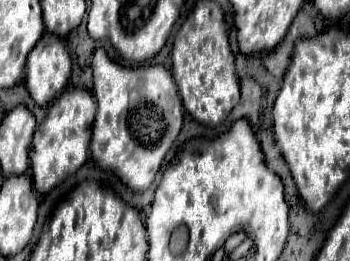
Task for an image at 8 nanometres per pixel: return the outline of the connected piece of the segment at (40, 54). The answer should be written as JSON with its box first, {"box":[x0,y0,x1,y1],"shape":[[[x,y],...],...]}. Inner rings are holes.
{"box":[25,33,71,107],"shape":[[[43,33],[35,51],[27,57],[25,87],[31,99],[45,107],[57,99],[67,87],[71,77],[71,57],[67,53],[65,41],[57,35]]]}

